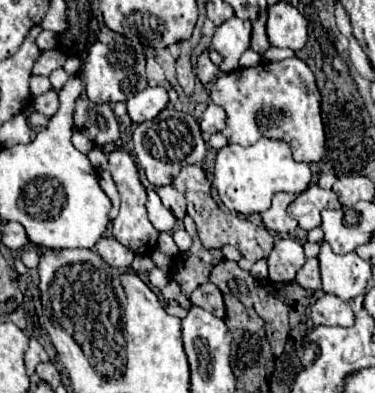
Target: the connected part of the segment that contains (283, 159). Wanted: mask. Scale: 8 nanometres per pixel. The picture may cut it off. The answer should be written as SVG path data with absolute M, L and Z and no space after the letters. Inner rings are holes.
M258 139L250 147L242 145L226 145L216 155L216 169L214 169L214 187L218 189L218 195L222 203L236 213L250 215L250 213L262 213L270 207L270 201L274 193L284 191L298 195L302 193L310 183L310 165L308 163L296 163L292 159L292 151L284 141L276 139Z

